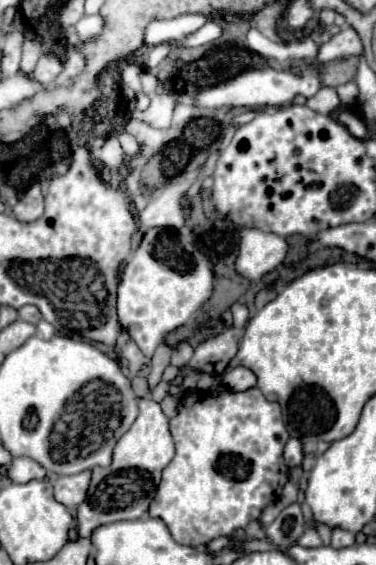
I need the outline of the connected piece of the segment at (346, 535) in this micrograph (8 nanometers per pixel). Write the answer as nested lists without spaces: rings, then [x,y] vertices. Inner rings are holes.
[[[339,527],[333,529],[333,535],[331,535],[331,547],[341,549],[341,547],[349,547],[349,545],[353,545],[353,543],[355,543],[355,533],[345,531],[345,529],[339,529]]]

